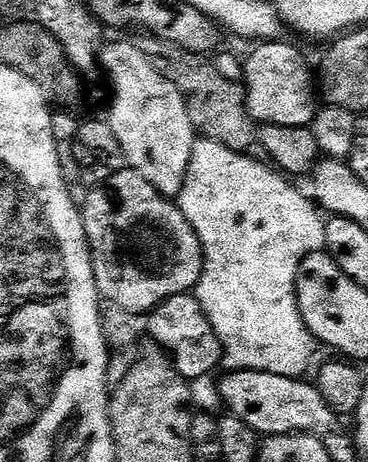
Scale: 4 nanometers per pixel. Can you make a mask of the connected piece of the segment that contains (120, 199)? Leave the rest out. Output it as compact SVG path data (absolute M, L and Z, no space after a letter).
M132 169L115 173L106 183L94 186L90 191L93 192L83 202L81 219L89 239L89 254L93 256L97 290L108 302L128 311L148 313L163 301L176 295L188 295L196 288L203 273L205 249L172 198L160 195Z

